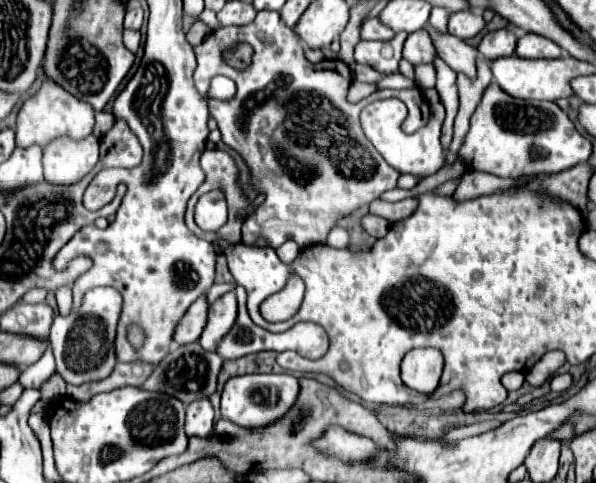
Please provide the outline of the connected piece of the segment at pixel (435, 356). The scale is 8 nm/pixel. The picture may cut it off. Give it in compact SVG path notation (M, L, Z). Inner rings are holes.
M435 347L411 349L401 363L401 379L407 387L431 395L443 373L443 355Z

